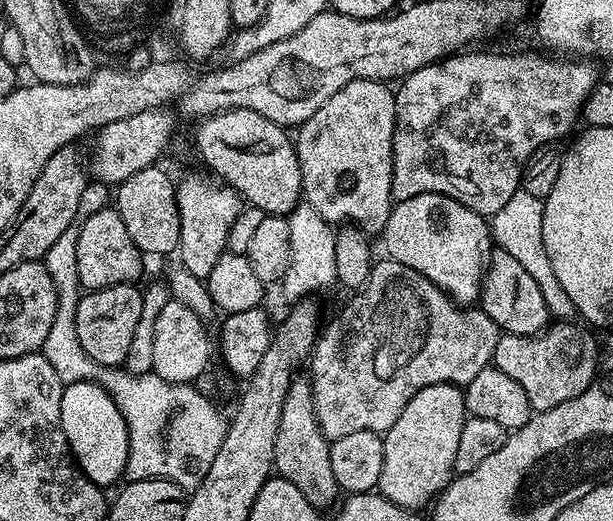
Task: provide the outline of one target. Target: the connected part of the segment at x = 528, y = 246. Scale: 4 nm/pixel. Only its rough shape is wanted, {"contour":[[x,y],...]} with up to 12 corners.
{"contour":[[520,187],[488,222],[548,303],[575,316],[544,251],[543,198]]}

